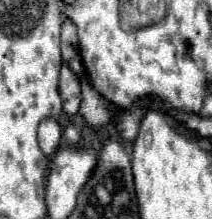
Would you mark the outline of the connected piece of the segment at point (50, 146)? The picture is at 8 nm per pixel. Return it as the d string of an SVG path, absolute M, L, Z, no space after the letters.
M45 119L41 125L39 125L39 147L41 151L51 157L57 147L61 143L61 127L55 119Z

